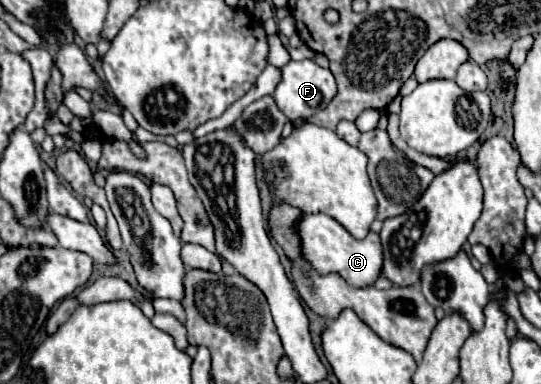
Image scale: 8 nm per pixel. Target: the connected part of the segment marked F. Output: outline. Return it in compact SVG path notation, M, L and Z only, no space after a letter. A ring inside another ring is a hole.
M291 60L289 64L285 64L281 68L283 78L277 86L277 90L273 92L273 98L277 102L277 106L281 108L281 112L291 120L299 120L299 118L309 118L313 114L317 114L319 110L323 110L337 94L337 82L331 74L329 68L321 68L315 60L301 60L295 62Z

